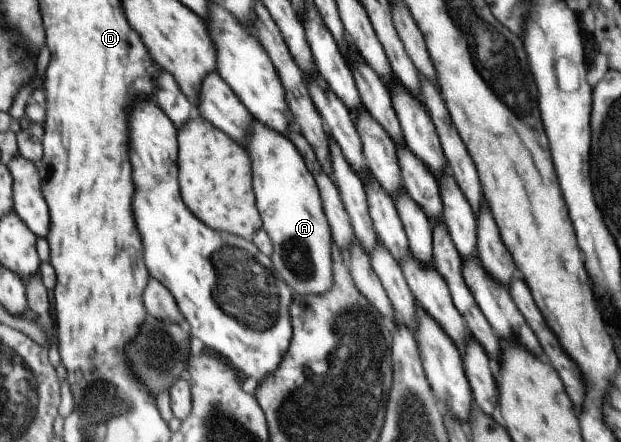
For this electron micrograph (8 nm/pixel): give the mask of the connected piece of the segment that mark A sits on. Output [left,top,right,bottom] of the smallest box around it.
[245,117,333,295]

